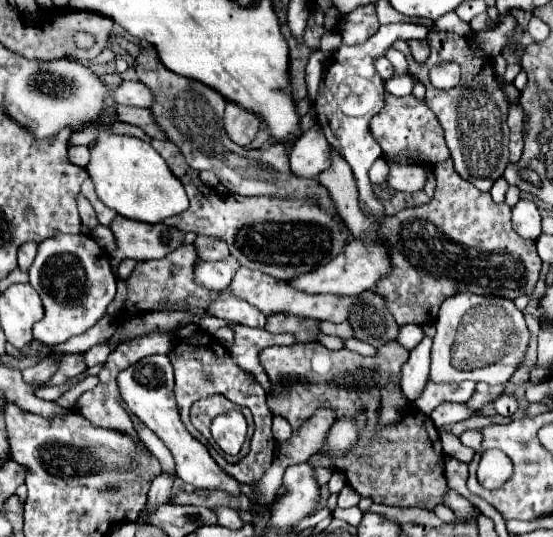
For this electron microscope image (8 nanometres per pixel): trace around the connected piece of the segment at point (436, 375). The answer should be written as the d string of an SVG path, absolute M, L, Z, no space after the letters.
M466 291L454 293L442 303L438 311L438 319L436 319L436 329L438 333L432 343L432 369L430 369L432 383L462 383L462 381L471 380L475 383L502 385L522 365L526 347L530 341L530 331L524 323L524 313L514 305L512 299L480 297Z

